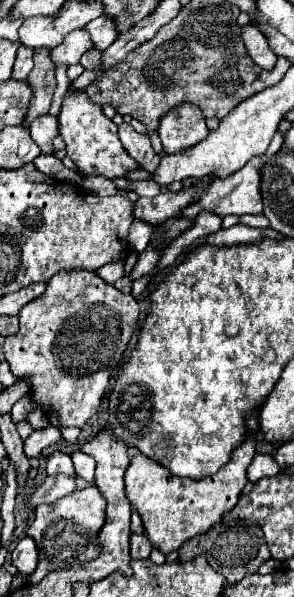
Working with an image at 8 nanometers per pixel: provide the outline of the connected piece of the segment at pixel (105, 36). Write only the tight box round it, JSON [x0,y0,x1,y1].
[85,16,117,50]

